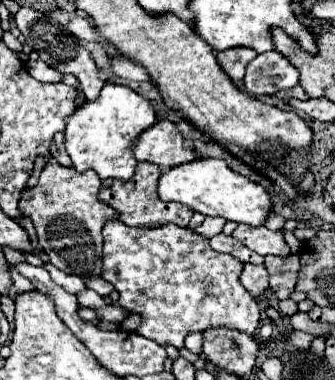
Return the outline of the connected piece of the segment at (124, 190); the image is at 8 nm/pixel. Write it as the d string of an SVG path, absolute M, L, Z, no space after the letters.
M147 161L137 163L135 167L135 175L127 181L119 181L119 179L105 179L101 183L99 189L99 199L113 207L119 213L119 219L125 225L135 225L135 227L157 227L157 225L165 225L165 223L175 223L179 227L187 227L187 223L191 221L193 211L187 205L181 203L165 203L157 197L157 177L161 175L159 167Z

